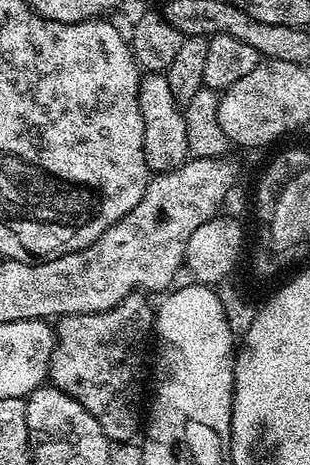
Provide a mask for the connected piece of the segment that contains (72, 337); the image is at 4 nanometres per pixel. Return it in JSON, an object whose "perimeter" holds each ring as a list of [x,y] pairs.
{"perimeter":[[[136,292],[125,296],[121,304],[105,312],[64,314],[54,327],[55,351],[51,354],[50,385],[73,396],[73,400],[77,400],[81,408],[85,408],[99,421],[105,436],[115,444],[132,441],[136,437],[134,434],[140,433],[141,423],[145,418],[143,357],[147,354],[147,341],[152,341],[153,338],[156,312],[153,302],[151,306],[147,298],[150,297],[146,293]]]}

